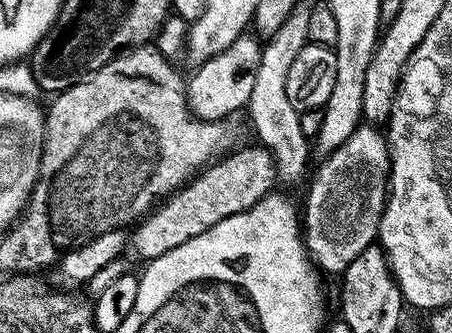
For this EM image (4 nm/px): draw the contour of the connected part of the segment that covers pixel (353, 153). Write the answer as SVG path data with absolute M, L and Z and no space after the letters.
M360 125L338 150L323 160L310 183L306 207L302 209L302 238L305 250L321 272L343 274L350 261L377 240L387 199L390 160L385 132L372 127L375 126Z

